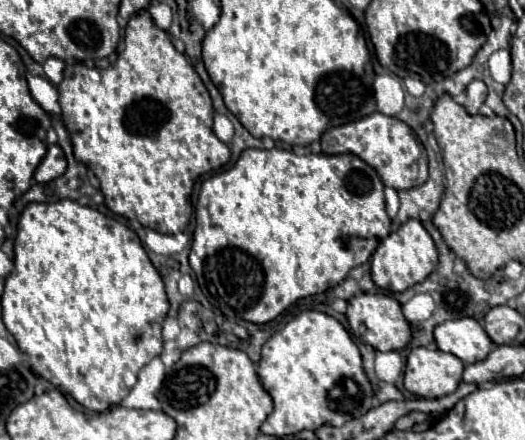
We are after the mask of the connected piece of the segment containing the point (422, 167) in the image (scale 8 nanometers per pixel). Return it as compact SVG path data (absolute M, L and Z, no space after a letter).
M374 112L358 122L350 122L344 126L330 128L322 134L322 152L324 154L356 154L366 164L374 166L374 170L380 174L384 186L394 190L410 190L414 186L420 186L428 180L428 158L426 148L414 134L410 126L406 126L402 120L386 116L382 112Z

